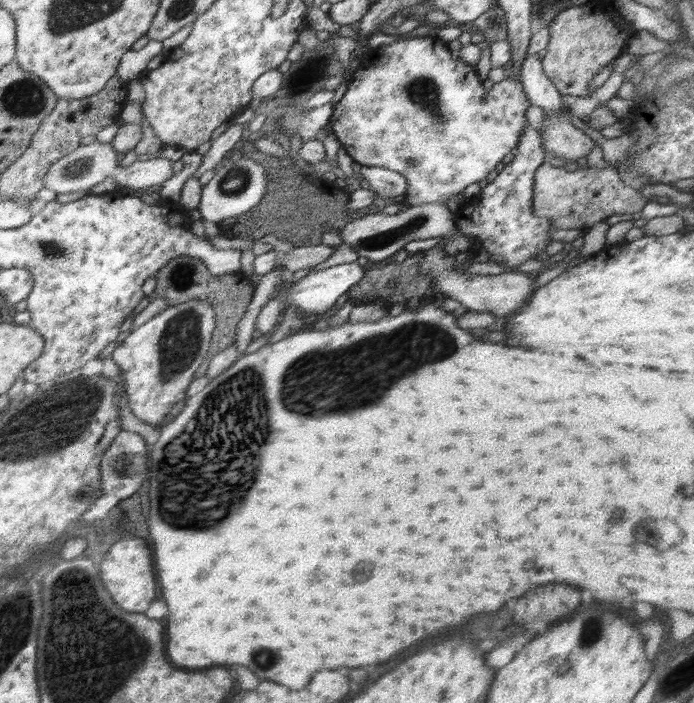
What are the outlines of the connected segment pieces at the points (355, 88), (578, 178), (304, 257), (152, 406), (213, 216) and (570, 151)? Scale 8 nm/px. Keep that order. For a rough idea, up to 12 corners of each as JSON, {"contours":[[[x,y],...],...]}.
{"contours":[[[436,36],[361,59],[327,128],[403,204],[480,182],[529,124]],[[618,169],[535,172],[532,210],[553,230],[589,230],[646,206]],[[320,244],[278,254],[292,272],[326,262],[336,248]],[[169,306],[115,348],[128,406],[166,426],[185,405],[216,313]],[[226,163],[202,188],[202,220],[220,223],[262,200],[266,171]],[[560,111],[543,128],[547,158],[574,161],[595,142]]]}

